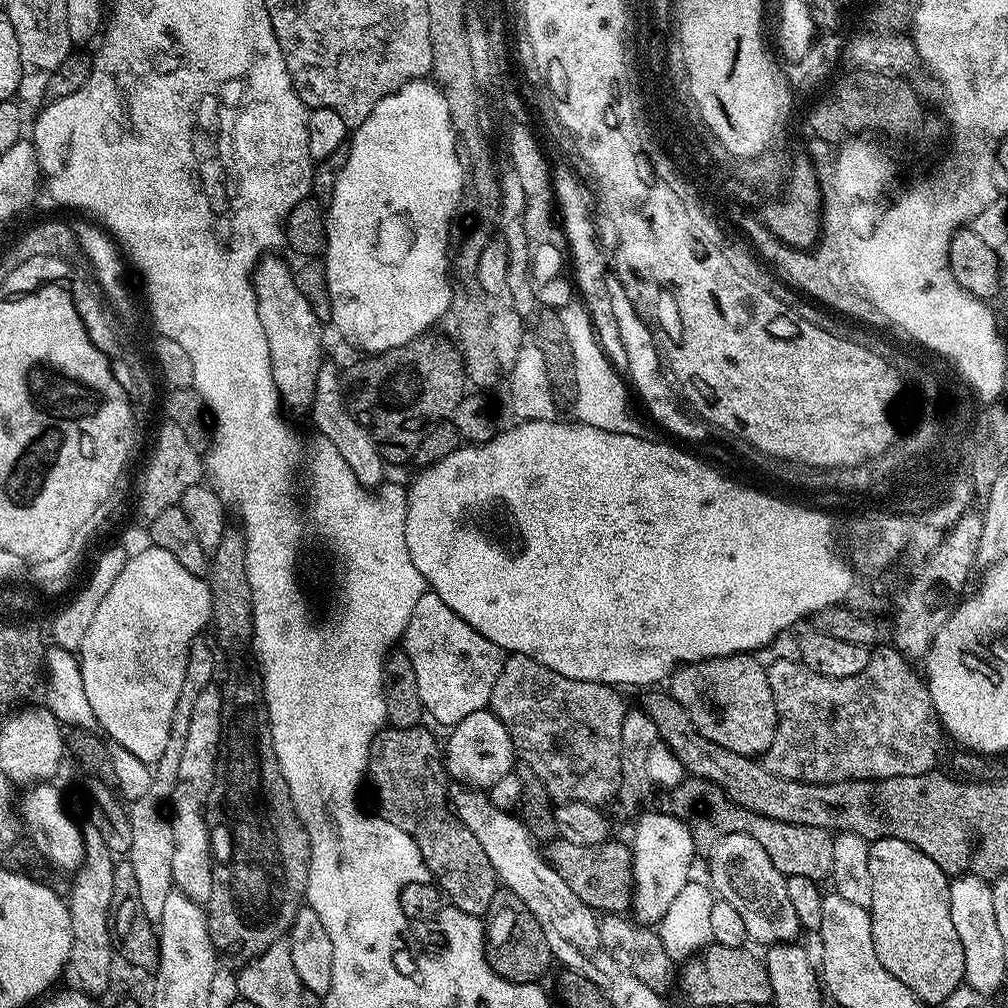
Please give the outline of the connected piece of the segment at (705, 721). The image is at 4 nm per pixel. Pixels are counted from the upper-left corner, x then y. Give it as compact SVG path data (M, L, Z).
M752 654L738 656L719 656L713 660L703 660L697 664L681 667L670 677L670 695L690 714L694 726L710 742L718 742L718 746L726 746L726 750L734 750L734 754L763 757L776 737L776 703L770 690L768 670L759 659Z

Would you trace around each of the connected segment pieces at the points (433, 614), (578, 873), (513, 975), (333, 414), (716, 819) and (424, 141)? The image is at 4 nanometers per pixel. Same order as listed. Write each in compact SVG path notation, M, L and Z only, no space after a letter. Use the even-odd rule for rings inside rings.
M431 590L424 591L422 598L418 598L418 606L414 606L410 622L406 622L402 650L410 658L410 666L414 666L425 713L447 726L454 726L462 722L462 718L489 707L494 682L498 682L506 659L504 649L478 634L478 630L454 614Z
M555 839L547 845L548 864L590 906L600 914L624 914L632 907L632 849L627 843L605 842L594 846L576 846L574 842Z
M501 887L494 894L486 913L484 926L484 956L501 981L509 984L534 984L543 981L548 967L554 961L550 946L546 946L546 934L538 926L538 918L530 914L530 906L508 888Z
M321 363L318 370L318 382L310 409L312 420L316 423L317 430L320 431L319 435L329 440L334 450L338 450L338 454L342 454L343 461L346 462L346 466L350 466L351 473L354 474L354 478L358 478L360 485L369 490L379 489L385 483L386 461L376 449L374 438L369 436L368 431L349 412L346 403L346 388L342 383L341 373L339 376L335 366L328 363ZM340 380L342 385L340 385Z
M685 778L667 796L667 811L688 825L697 853L711 853L718 842L722 842L722 838L730 834L746 834L752 836L754 842L758 842L758 846L766 850L766 854L770 854L770 862L774 862L774 866L786 878L797 876L824 882L831 877L834 866L834 836L827 828L787 824L762 814L754 814L754 810L746 810L735 804L717 784L711 784L709 780Z
M431 79L411 80L401 86L394 94L382 98L374 110L370 110L370 118L362 122L350 136L346 151L348 157L338 174L338 182L334 186L332 199L326 204L326 223L328 226L328 243L322 253L330 302L332 303L331 323L353 344L361 348L361 353L375 354L389 352L417 340L429 331L431 324L449 315L452 307L452 280L450 279L450 251L448 252L448 231L452 228L452 219L460 208L460 199L466 196L466 171L458 162L458 137L450 122L450 110L446 106L446 98Z

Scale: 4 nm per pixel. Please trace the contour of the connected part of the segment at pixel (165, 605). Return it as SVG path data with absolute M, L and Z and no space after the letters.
M155 546L147 547L129 555L122 574L106 590L106 598L98 602L98 611L82 638L78 657L87 701L94 710L97 725L104 727L103 735L113 745L130 750L142 762L154 766L166 751L166 742L170 742L170 722L174 722L174 706L178 706L178 694L182 694L190 646L203 633L200 631L209 627L212 610L205 577L190 574L174 554Z

